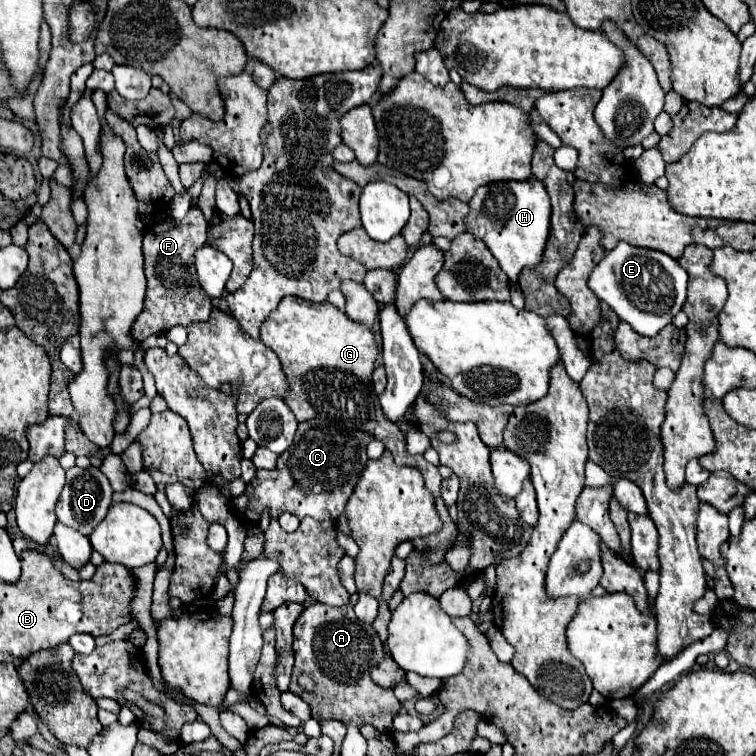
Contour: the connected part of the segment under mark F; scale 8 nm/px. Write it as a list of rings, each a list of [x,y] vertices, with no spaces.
[[[191,208],[179,222],[169,218],[165,222],[155,222],[145,230],[143,254],[145,254],[145,274],[147,274],[147,296],[145,308],[135,318],[131,326],[131,336],[139,342],[151,334],[163,334],[173,326],[187,326],[191,322],[207,320],[211,314],[211,298],[199,286],[197,272],[193,266],[193,254],[207,240],[207,222],[201,210]]]

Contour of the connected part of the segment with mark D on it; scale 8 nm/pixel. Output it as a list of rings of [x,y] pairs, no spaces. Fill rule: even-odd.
[[[73,466],[67,470],[67,484],[57,502],[57,520],[61,524],[89,536],[93,532],[93,528],[105,518],[105,514],[111,506],[111,494],[113,494],[113,488],[111,488],[107,476],[99,468]]]

